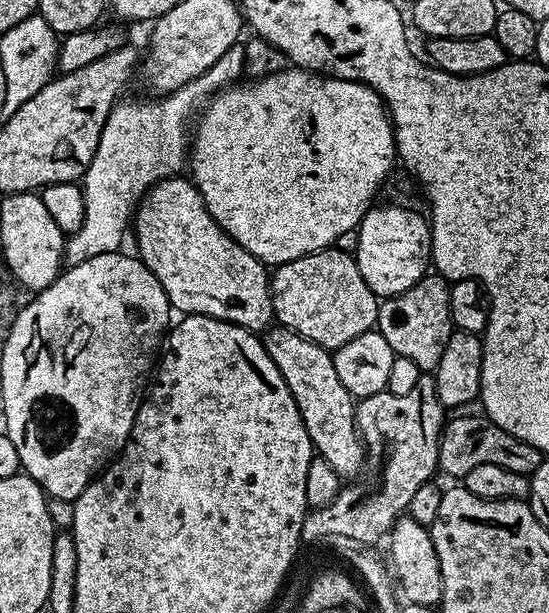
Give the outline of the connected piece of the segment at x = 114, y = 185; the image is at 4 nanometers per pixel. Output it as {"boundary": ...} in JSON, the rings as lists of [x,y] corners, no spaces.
{"boundary":[[[217,66],[207,68],[203,76],[183,84],[170,94],[150,97],[150,102],[118,101],[105,122],[95,148],[95,156],[83,175],[81,191],[85,197],[83,224],[77,233],[65,240],[66,267],[83,264],[94,256],[115,254],[122,249],[125,229],[130,229],[131,215],[149,187],[165,178],[180,175],[187,166],[187,147],[191,134],[185,131],[189,109],[196,102],[204,103],[214,92],[222,89],[217,79]]]}

